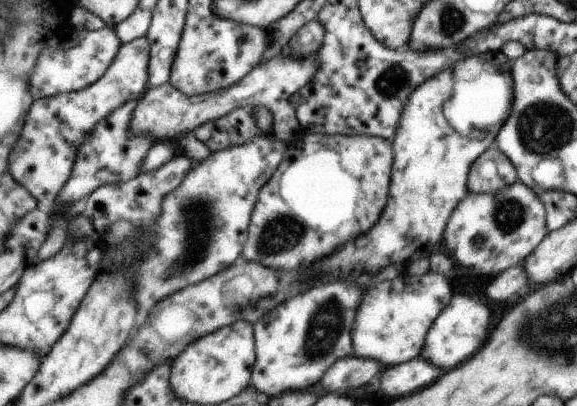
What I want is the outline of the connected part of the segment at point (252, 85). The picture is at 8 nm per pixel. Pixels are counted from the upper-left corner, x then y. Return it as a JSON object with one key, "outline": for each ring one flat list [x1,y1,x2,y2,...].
{"outline":[[284,49,268,61,258,64,243,80,232,87,219,89,207,95,190,97,169,83,159,88,149,88,138,101,138,107,131,119,132,134,150,135,155,142,172,142,181,135,195,132,196,128,203,127,204,124,215,123,237,109,246,108,246,111,249,111,265,108,272,116,271,134,279,138,279,141,287,142,299,126,294,110,288,107,288,99,305,84,312,82,318,67,316,52,300,59,289,55,288,52,289,50]]}

